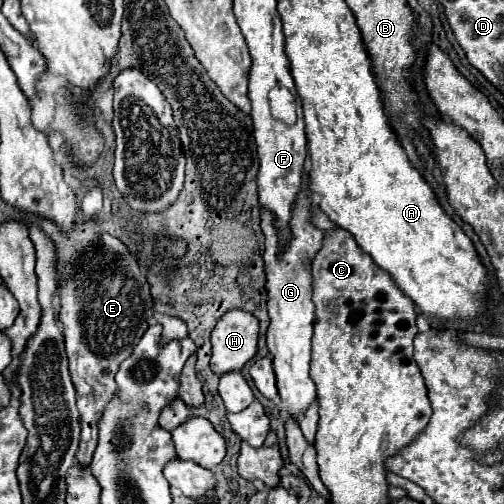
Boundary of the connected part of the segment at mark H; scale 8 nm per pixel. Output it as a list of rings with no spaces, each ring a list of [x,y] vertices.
[[[244,310],[226,312],[212,332],[212,372],[222,376],[242,370],[244,364],[256,356],[258,332],[258,320],[252,314]]]

